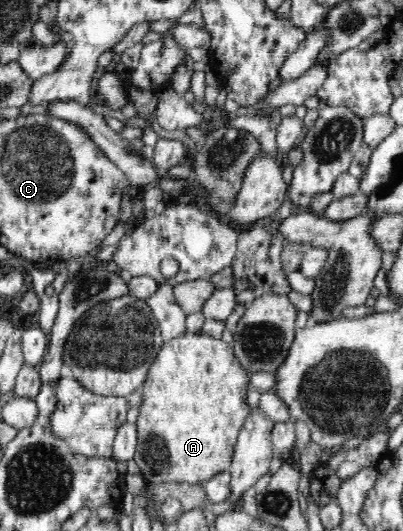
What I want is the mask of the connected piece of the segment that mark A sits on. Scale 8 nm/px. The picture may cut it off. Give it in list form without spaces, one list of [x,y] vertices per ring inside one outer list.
[[[186,332],[170,339],[150,365],[143,384],[143,403],[136,420],[138,446],[134,460],[148,485],[160,482],[176,486],[179,483],[200,483],[229,472],[240,429],[251,407],[246,399],[249,384],[247,372],[227,342],[208,337],[201,332]]]

